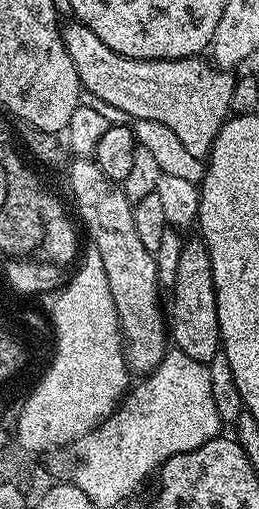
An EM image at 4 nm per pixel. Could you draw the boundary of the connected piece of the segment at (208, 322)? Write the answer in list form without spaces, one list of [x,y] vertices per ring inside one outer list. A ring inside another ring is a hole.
[[[187,240],[180,251],[180,265],[176,270],[176,283],[172,290],[174,298],[168,301],[168,333],[173,348],[203,363],[220,352],[222,336],[216,311],[216,287],[212,279],[212,259],[201,240]]]

